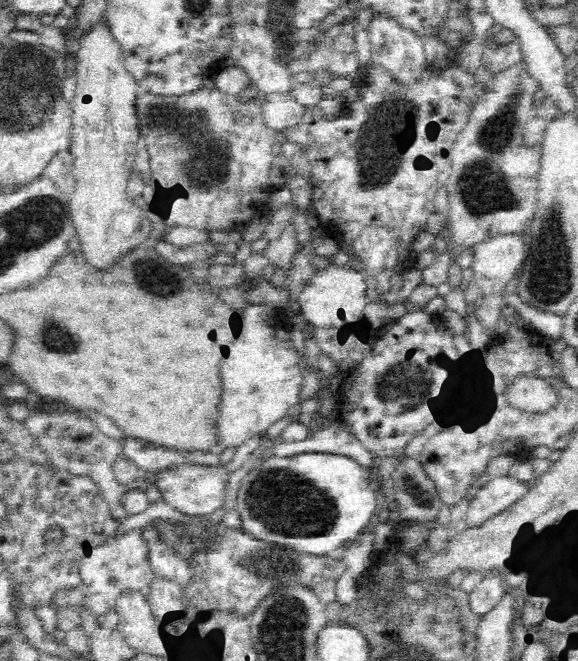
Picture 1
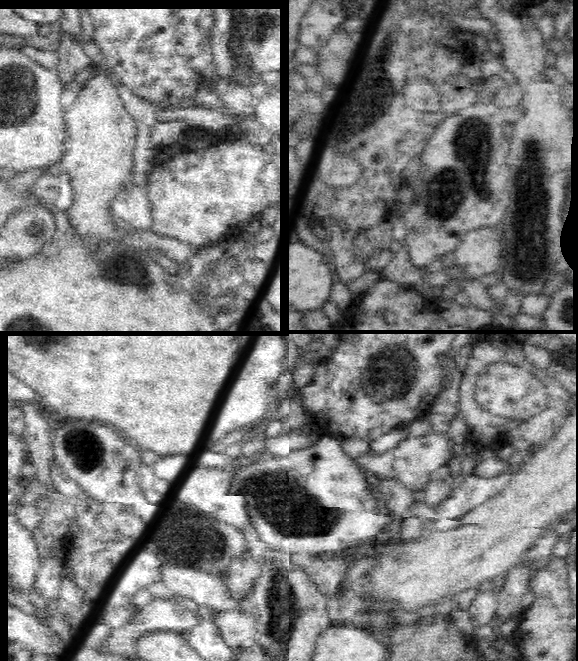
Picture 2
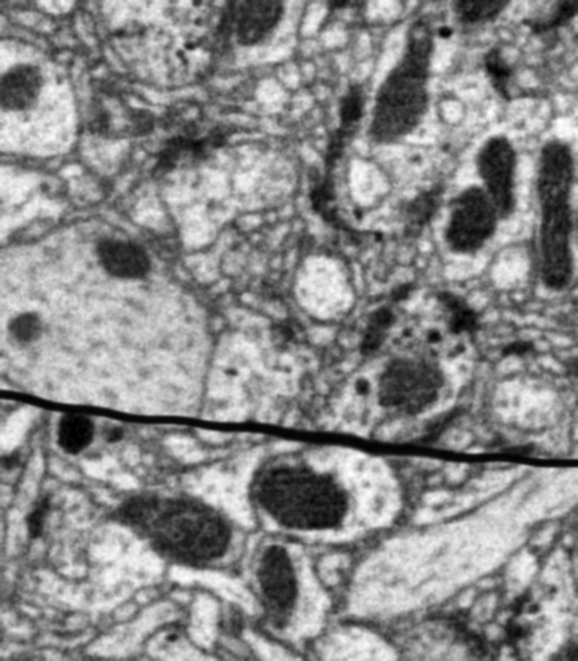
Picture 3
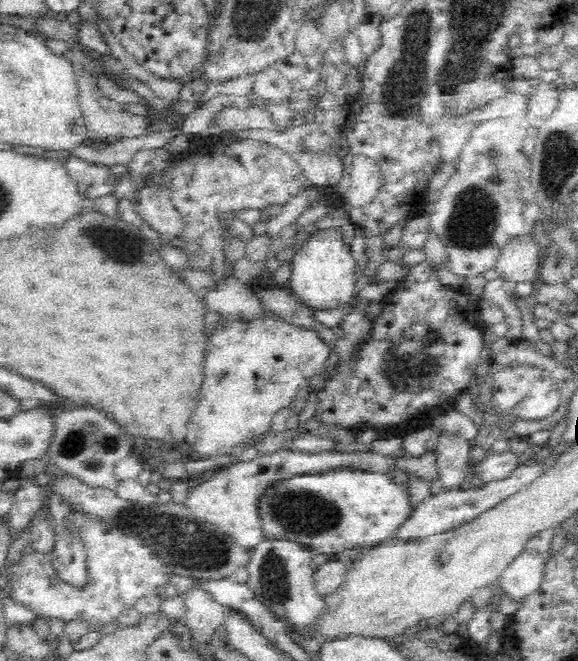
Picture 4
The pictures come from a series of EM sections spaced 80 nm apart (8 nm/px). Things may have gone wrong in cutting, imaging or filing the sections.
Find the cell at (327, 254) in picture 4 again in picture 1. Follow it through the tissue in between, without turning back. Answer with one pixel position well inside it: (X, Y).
(336, 296)

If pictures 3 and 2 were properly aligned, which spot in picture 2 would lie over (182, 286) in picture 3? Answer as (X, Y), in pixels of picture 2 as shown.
(177, 290)

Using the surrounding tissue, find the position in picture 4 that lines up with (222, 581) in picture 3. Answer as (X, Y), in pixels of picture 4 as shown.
(221, 590)

